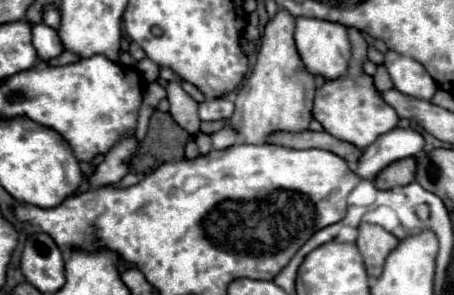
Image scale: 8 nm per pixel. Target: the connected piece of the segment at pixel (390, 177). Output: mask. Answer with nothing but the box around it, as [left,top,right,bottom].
[374,157,416,189]

